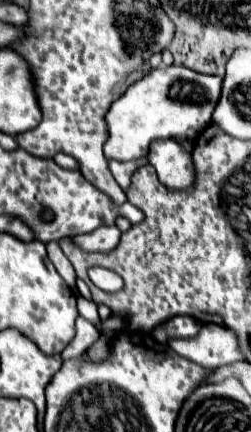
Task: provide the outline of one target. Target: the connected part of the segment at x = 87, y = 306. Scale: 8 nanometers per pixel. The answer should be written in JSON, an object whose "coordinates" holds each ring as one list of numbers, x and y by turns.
{"coordinates":[[77,297,77,307,79,307,79,313,81,313,87,321,91,321,97,329,101,327,101,319,99,319,99,315,97,315,97,305,95,305,93,301,87,301,87,299,83,299,83,297]]}

